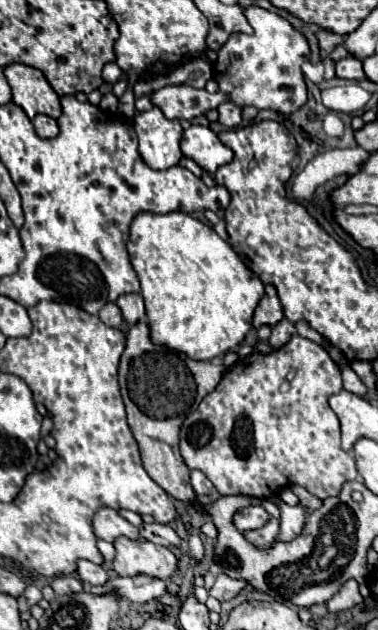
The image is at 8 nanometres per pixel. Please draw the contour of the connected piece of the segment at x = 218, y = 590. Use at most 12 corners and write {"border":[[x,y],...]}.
{"border":[[220,573],[208,591],[222,603],[236,597],[244,581]]}

